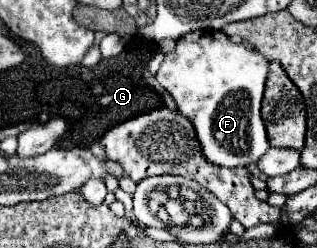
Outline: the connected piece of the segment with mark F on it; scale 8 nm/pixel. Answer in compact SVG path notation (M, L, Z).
M219 30L189 32L183 38L179 38L175 50L165 56L159 68L159 84L173 96L179 114L187 116L193 122L197 130L197 138L203 146L203 154L211 164L227 166L227 168L249 166L269 150L269 140L261 118L261 100L265 92L269 64L271 62L265 56L261 56L257 50L251 50L245 44L231 42Z

